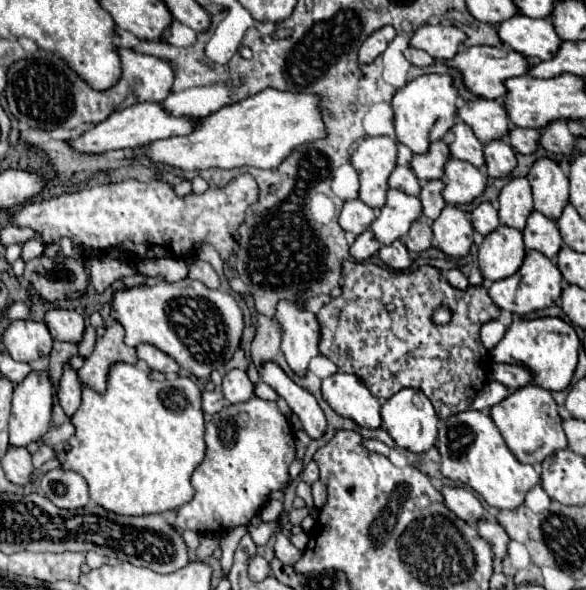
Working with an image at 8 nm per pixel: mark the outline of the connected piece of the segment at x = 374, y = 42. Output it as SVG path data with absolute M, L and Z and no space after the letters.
M383 26L377 32L373 32L361 46L359 50L359 62L361 64L371 64L379 54L385 52L387 44L397 36L393 26Z

